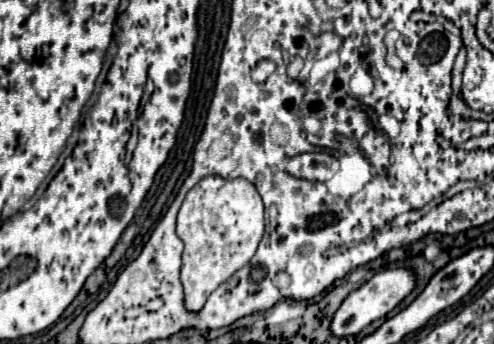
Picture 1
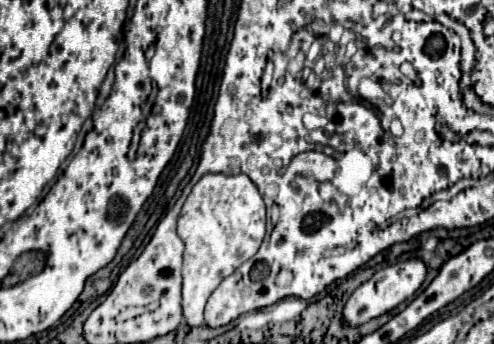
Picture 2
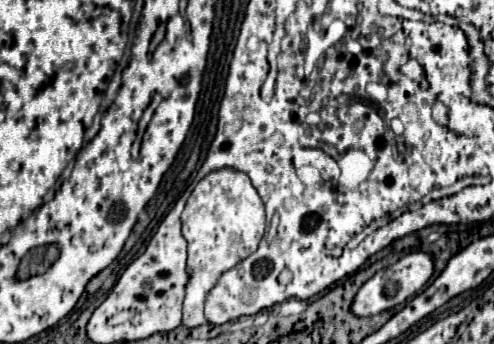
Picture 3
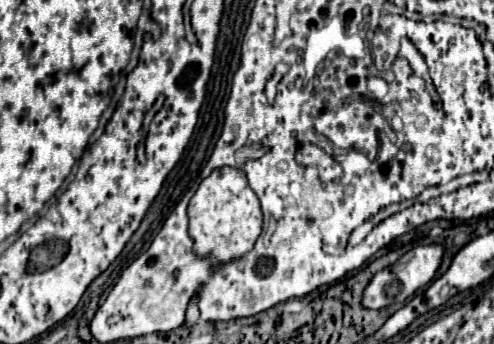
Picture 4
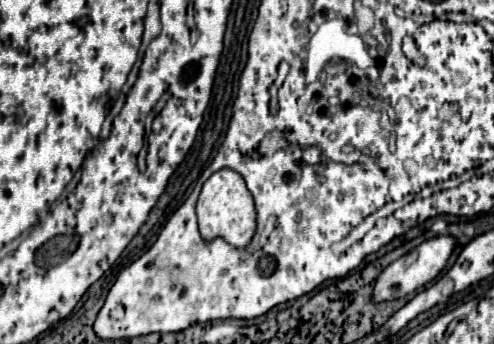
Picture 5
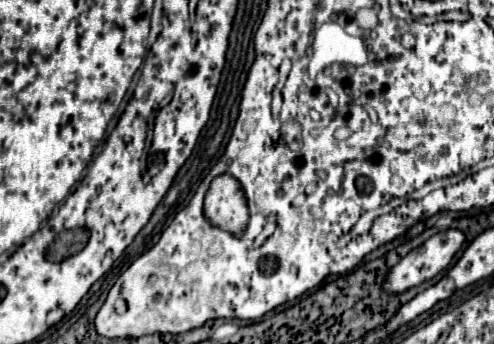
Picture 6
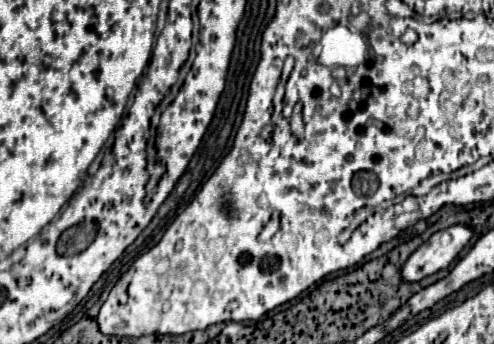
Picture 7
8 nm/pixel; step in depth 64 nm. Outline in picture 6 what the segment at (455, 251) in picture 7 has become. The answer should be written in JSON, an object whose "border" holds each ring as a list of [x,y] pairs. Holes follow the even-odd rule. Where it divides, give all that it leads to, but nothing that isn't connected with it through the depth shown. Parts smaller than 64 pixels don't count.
{"border":[[[446,230],[434,234],[388,270],[388,280],[384,280],[384,292],[406,292],[426,280],[432,280],[438,272],[448,268],[462,244],[464,234],[460,230]]]}

